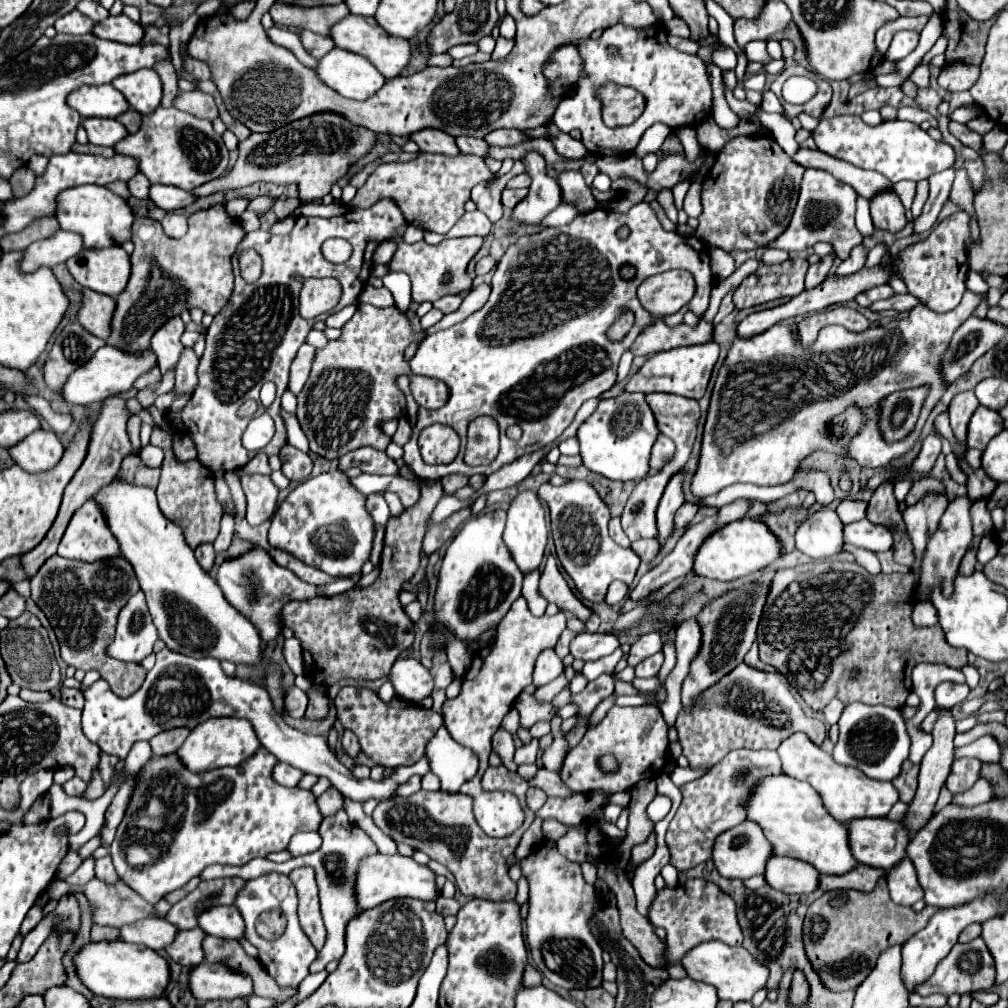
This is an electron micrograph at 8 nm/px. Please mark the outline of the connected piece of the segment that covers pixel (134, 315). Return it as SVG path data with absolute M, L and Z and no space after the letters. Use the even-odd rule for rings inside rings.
M214 205L206 211L190 215L188 237L182 239L168 239L158 221L138 219L132 235L132 275L126 289L116 299L112 331L106 339L106 345L138 355L148 349L156 327L162 327L172 315L180 315L182 309L198 307L204 313L216 315L232 295L234 273L230 257L242 237L244 231L240 223L226 215L224 205ZM140 225L152 227L152 237L148 241L142 241L138 235Z

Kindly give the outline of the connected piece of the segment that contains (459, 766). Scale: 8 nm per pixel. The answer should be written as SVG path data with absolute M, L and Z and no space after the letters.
M436 731L434 737L428 741L426 745L426 753L424 757L428 759L428 765L430 765L430 771L440 779L442 783L442 791L448 791L448 793L456 793L466 781L470 781L476 771L478 771L478 757L464 745L456 743L448 731Z

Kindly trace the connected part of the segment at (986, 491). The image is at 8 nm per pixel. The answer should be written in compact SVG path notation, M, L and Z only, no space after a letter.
M960 459L960 469L968 475L966 489L968 489L968 497L970 497L972 501L978 501L978 499L990 495L990 493L996 489L996 485L998 485L994 479L990 479L990 477L984 473L982 467L980 467L980 469L972 469L966 459Z

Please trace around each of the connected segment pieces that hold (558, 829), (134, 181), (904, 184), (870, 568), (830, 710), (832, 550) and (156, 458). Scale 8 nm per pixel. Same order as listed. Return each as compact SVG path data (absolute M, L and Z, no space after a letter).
M544 819L542 821L542 833L546 839L560 839L566 831L568 831L568 827L556 823L556 819Z
M136 173L136 175L128 181L128 191L130 191L130 195L136 197L136 199L148 199L148 187L150 187L148 179L144 179L144 175L140 175L140 173Z
M902 180L893 185L893 190L899 196L904 208L906 209L906 217L912 220L911 205L916 193L916 182L910 180Z
M847 543L844 545L844 550L853 554L855 561L872 575L876 575L881 572L881 565L875 553L857 548Z
M832 699L832 701L830 701L826 707L824 707L822 715L824 715L824 719L826 719L826 723L828 723L828 725L834 725L834 723L838 723L840 711L842 711L842 701Z
M830 507L810 513L796 529L798 549L812 559L830 559L842 553L842 521Z
M148 445L148 447L142 449L140 459L142 459L148 467L160 467L160 465L162 465L162 459L164 459L164 451L162 451L160 447Z

